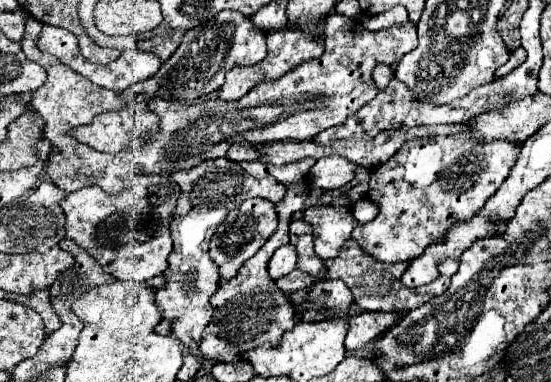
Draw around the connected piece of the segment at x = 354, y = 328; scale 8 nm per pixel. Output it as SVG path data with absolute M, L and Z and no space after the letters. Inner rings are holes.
M360 312L350 316L348 320L348 334L346 334L346 350L358 350L372 342L378 334L386 332L400 314L394 312Z

